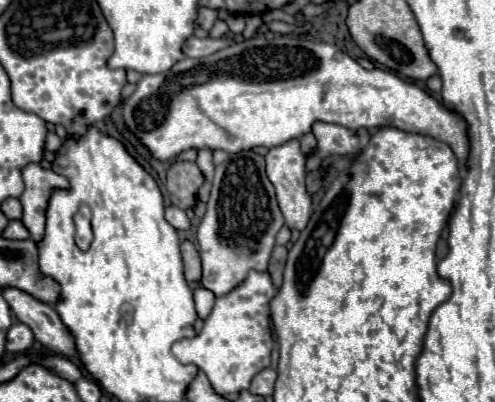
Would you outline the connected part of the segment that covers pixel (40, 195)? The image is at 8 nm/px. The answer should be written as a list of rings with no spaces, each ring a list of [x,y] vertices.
[[[27,165],[23,169],[23,181],[25,181],[25,191],[19,197],[23,205],[23,225],[29,229],[31,239],[39,243],[43,239],[45,231],[45,211],[51,199],[51,193],[55,189],[69,189],[67,177],[43,169],[41,165]]]

